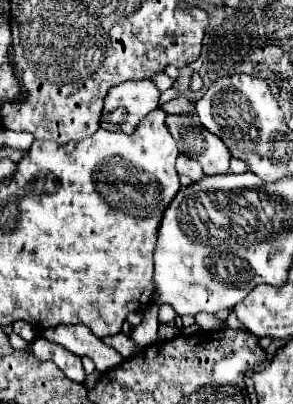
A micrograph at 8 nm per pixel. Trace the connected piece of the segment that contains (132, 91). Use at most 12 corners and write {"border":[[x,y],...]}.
{"border":[[150,80],[106,94],[100,128],[130,134],[158,108]]}

